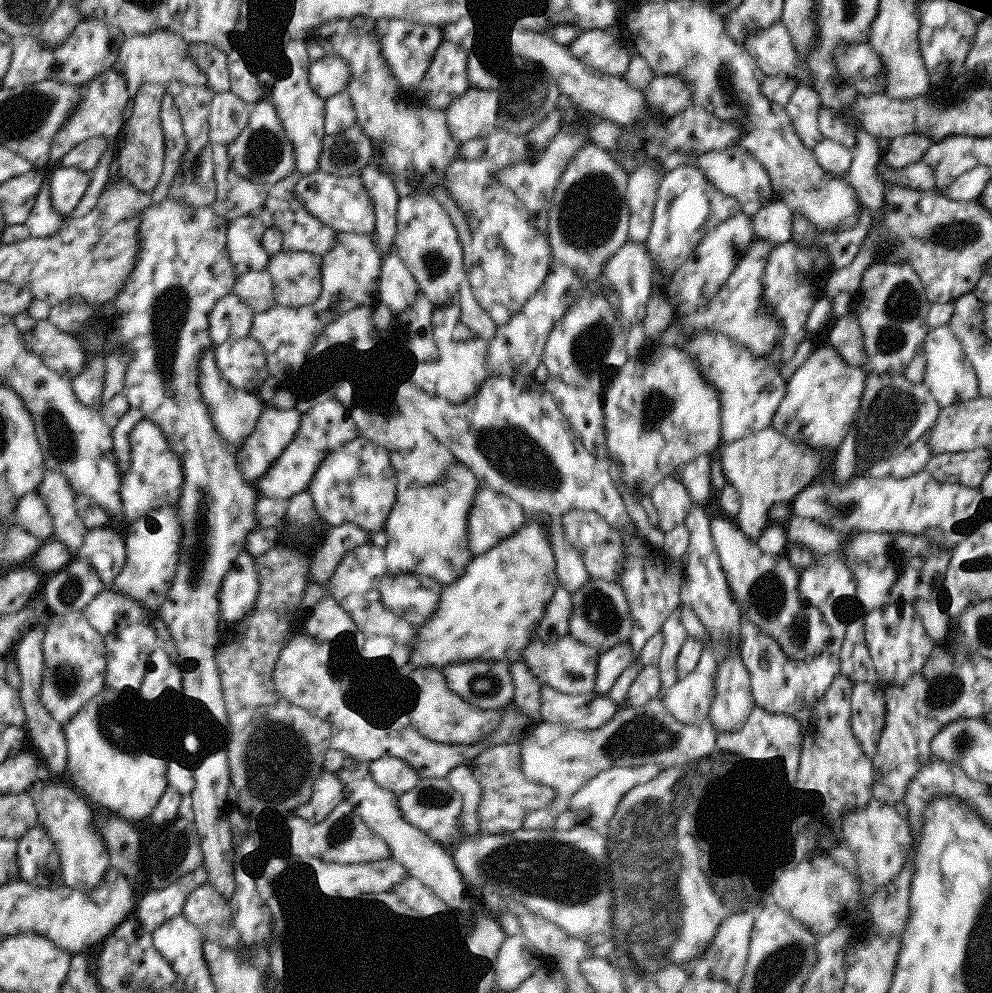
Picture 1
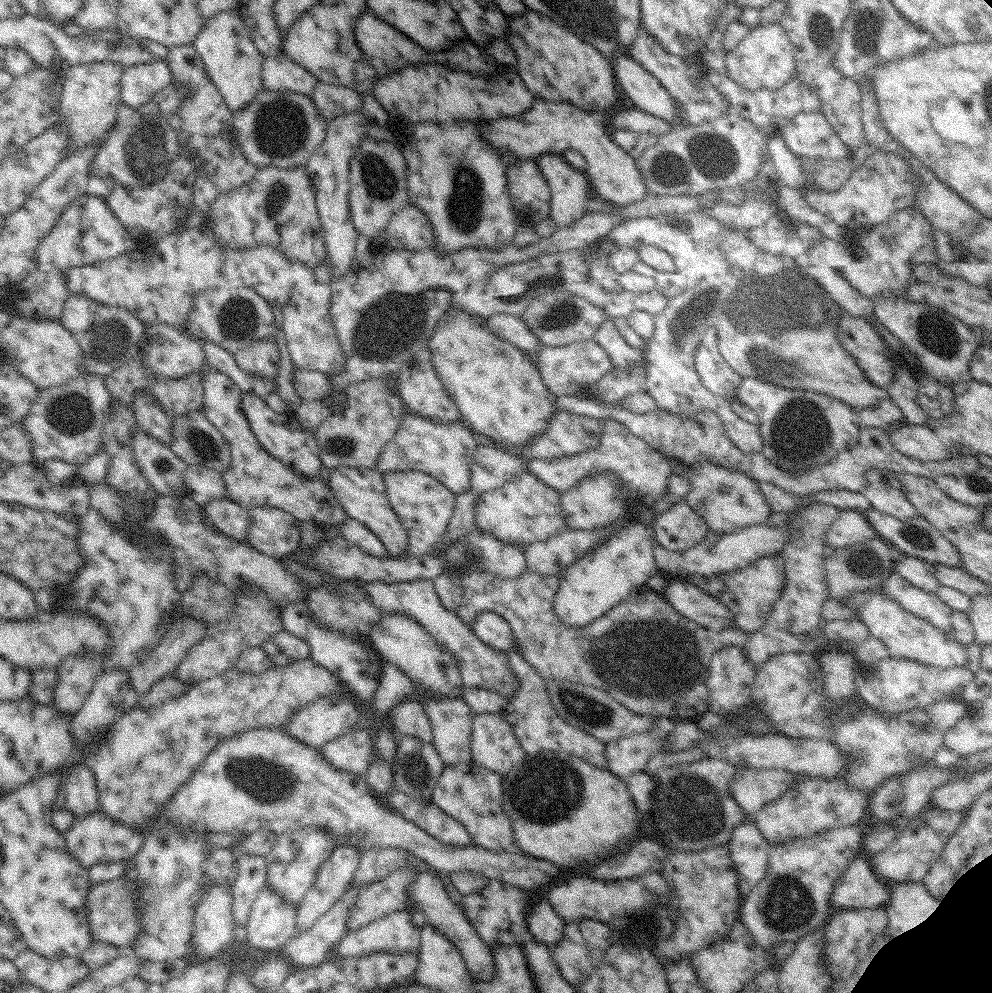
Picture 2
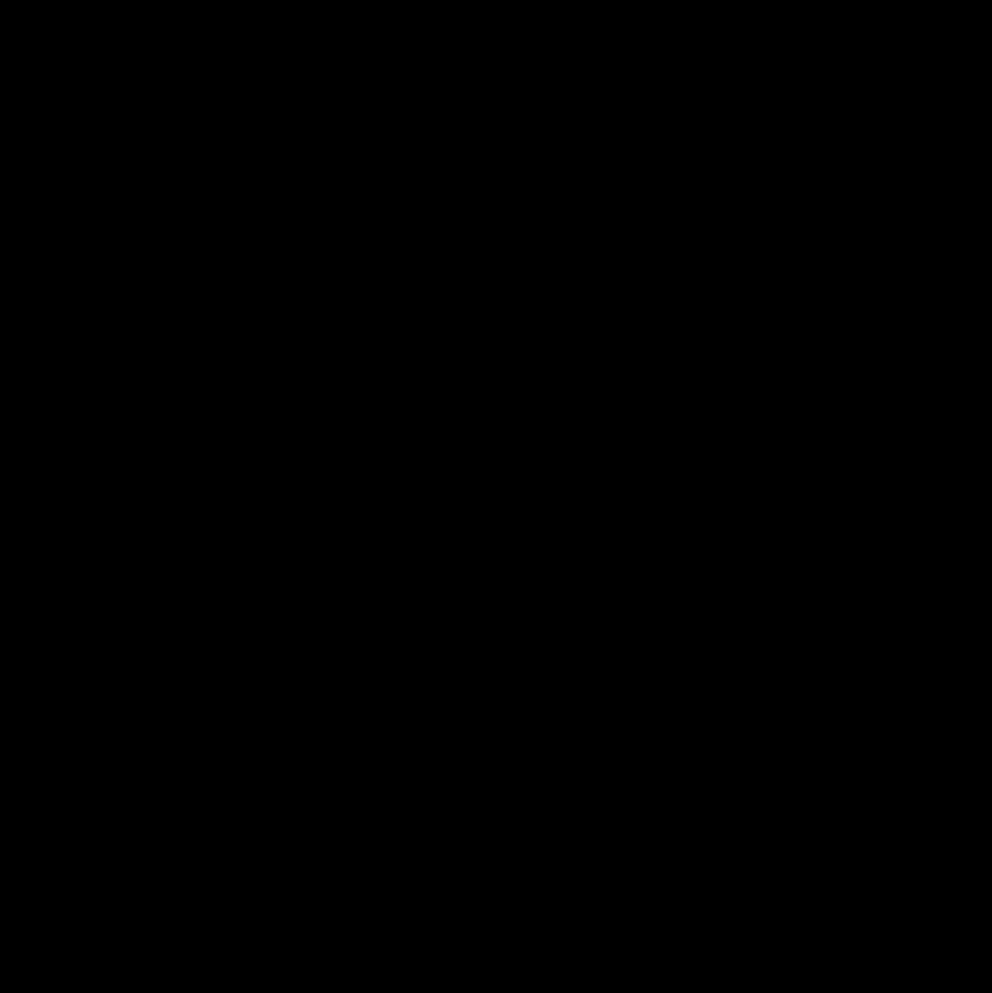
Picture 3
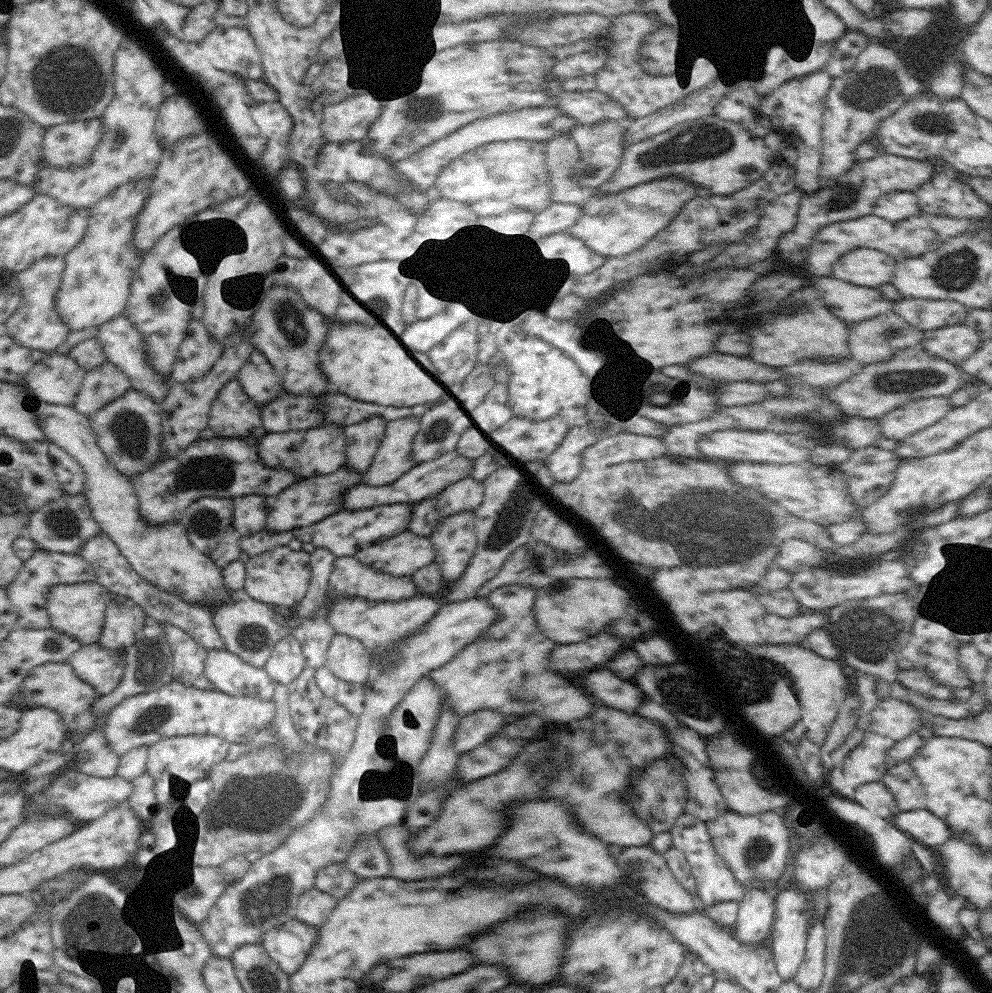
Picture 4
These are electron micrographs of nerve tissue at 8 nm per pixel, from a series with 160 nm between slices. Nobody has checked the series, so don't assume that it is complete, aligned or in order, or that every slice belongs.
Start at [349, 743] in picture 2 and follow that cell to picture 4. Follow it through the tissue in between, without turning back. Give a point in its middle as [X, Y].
[503, 669]

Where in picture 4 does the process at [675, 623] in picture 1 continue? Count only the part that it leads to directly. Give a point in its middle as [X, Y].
[512, 225]

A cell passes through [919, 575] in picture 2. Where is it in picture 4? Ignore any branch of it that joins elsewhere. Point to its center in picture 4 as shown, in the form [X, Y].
[954, 344]

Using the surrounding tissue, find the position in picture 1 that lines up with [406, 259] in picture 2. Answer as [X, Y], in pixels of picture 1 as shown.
[558, 420]

